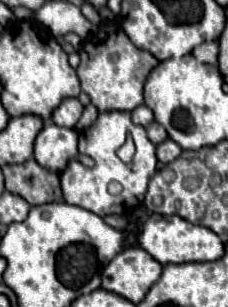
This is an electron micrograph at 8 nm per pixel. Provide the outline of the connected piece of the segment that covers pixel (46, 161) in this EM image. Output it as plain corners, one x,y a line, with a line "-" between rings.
46,122
34,142
34,158
52,172
62,172
72,158
78,158
78,132

